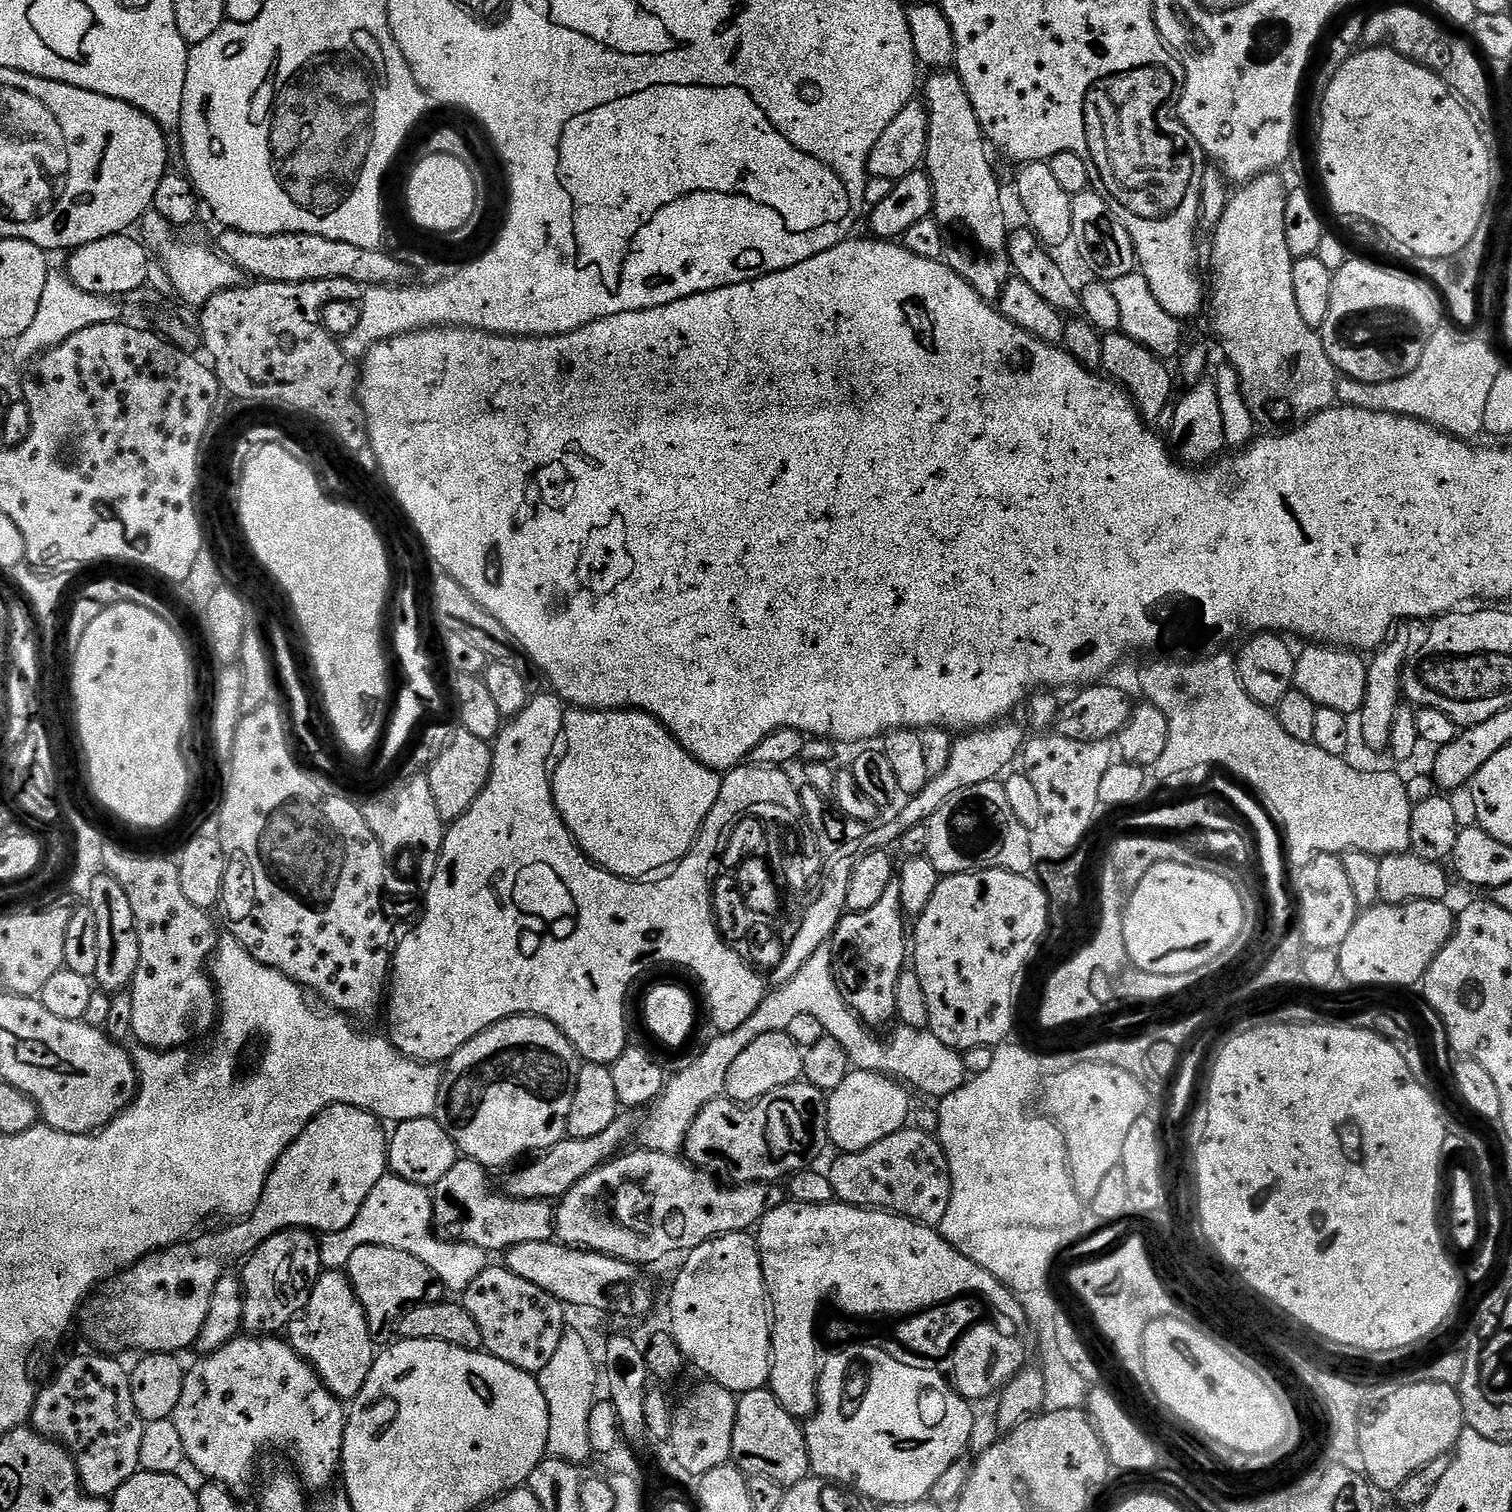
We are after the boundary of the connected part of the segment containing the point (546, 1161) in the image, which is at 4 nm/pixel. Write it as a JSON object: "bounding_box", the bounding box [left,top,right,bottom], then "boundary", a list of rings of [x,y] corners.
{"bounding_box":[511,1114,631,1200],"boundary":[[[622,1114],[592,1138],[570,1139],[567,1136],[537,1155],[534,1162],[516,1171],[512,1176],[511,1193],[520,1200],[558,1200],[577,1184],[586,1174],[599,1168],[615,1157],[618,1149],[630,1136],[631,1120]]]}

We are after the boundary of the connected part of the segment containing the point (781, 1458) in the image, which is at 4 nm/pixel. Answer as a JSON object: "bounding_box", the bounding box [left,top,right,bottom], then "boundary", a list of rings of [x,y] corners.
{"bounding_box":[731,1388,810,1486],"boundary":[[[768,1388],[739,1393],[734,1418],[731,1463],[745,1477],[770,1478],[785,1486],[802,1482],[810,1475],[806,1438],[801,1421],[791,1416]]]}

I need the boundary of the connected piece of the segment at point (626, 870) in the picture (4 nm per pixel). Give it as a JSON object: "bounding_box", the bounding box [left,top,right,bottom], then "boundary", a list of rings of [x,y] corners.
{"bounding_box":[550,706,722,880],"boundary":[[[575,706],[569,707],[564,714],[564,735],[562,737],[562,744],[564,748],[559,753],[560,761],[555,761],[554,767],[550,772],[550,779],[552,782],[552,797],[554,798],[554,802],[556,803],[556,808],[560,811],[561,818],[564,819],[564,824],[570,830],[570,834],[575,838],[576,845],[582,849],[585,854],[588,855],[589,860],[592,861],[593,864],[596,864],[600,868],[604,868],[610,874],[614,874],[618,878],[622,878],[623,880],[647,880],[649,878],[655,877],[657,874],[655,872],[660,872],[665,868],[665,870],[671,870],[676,867],[677,862],[679,862],[682,858],[686,858],[688,856],[688,852],[694,846],[694,842],[698,838],[698,834],[702,830],[702,822],[706,822],[706,814],[710,814],[710,809],[714,807],[714,802],[718,802],[718,793],[722,790],[722,776],[721,773],[716,772],[713,768],[708,768],[702,762],[698,762],[698,758],[694,758],[691,756],[689,752],[685,750],[681,744],[676,741],[670,734],[670,730],[666,730],[666,726],[662,726],[662,722],[658,722],[658,718],[654,718],[650,714],[646,714],[645,712],[637,712],[635,708],[610,708],[607,710],[601,710],[599,708],[578,708]]]}

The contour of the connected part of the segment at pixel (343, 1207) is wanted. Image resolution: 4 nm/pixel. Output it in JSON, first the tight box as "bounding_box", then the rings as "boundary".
{"bounding_box":[82,1104,388,1354],"boundary":[[[332,1104],[318,1113],[273,1165],[258,1206],[251,1216],[237,1223],[240,1224],[237,1228],[212,1232],[209,1236],[197,1235],[179,1244],[171,1244],[169,1248],[151,1252],[149,1256],[143,1256],[133,1268],[127,1268],[111,1280],[105,1280],[87,1297],[82,1308],[82,1320],[84,1316],[84,1332],[88,1335],[89,1342],[96,1347],[93,1349],[104,1354],[120,1354],[116,1352],[124,1352],[127,1348],[137,1348],[140,1354],[180,1354],[183,1348],[191,1349],[202,1330],[202,1322],[206,1322],[210,1294],[226,1272],[224,1260],[220,1257],[224,1244],[255,1246],[285,1228],[307,1228],[316,1234],[346,1230],[354,1218],[358,1217],[370,1190],[374,1190],[378,1181],[387,1175],[388,1134],[383,1128],[383,1123],[374,1114],[358,1106]]]}

